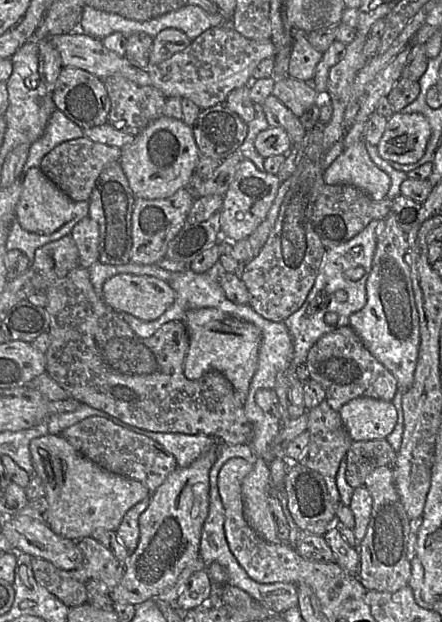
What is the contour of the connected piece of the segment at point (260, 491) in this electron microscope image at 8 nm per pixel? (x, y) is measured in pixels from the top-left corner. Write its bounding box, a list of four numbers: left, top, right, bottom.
[241,457,279,542]

